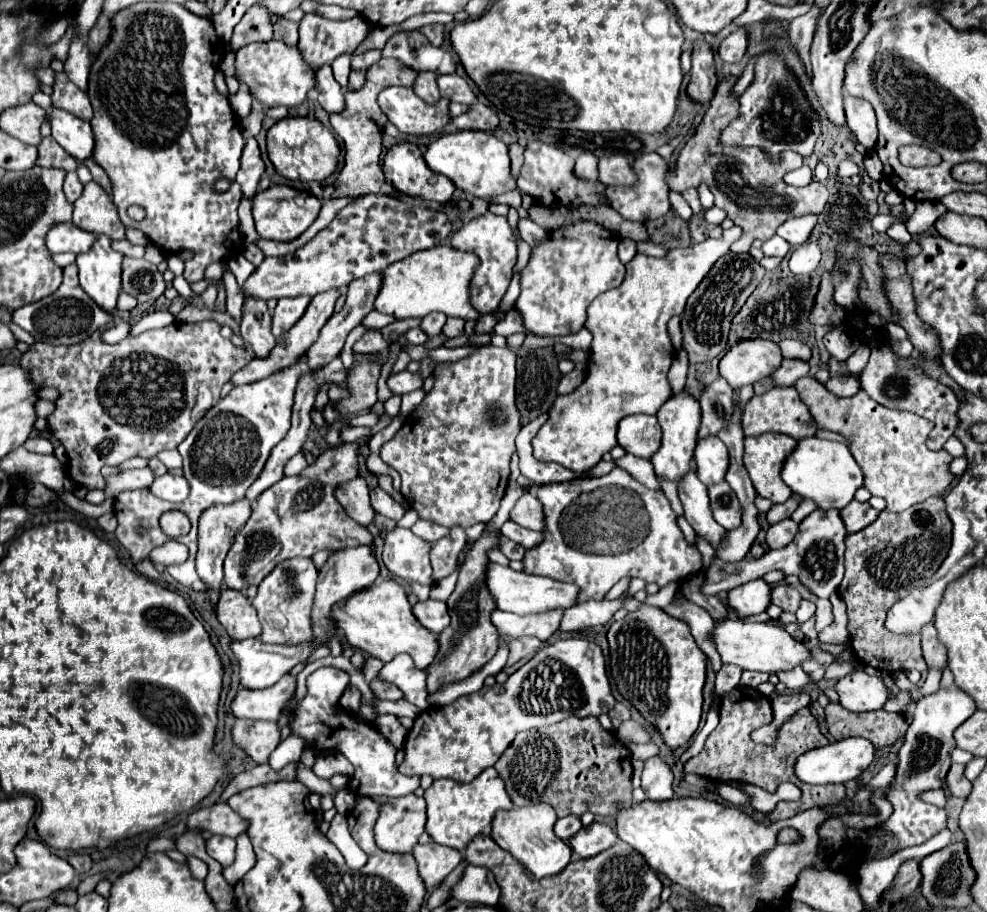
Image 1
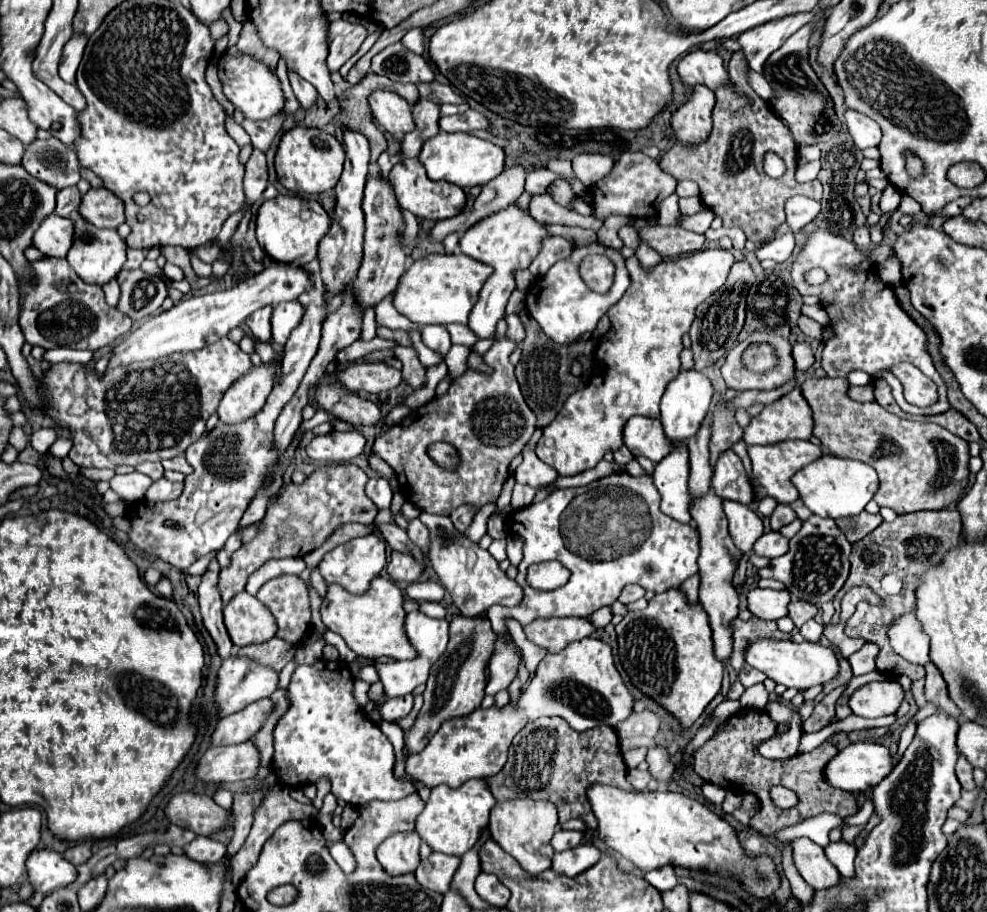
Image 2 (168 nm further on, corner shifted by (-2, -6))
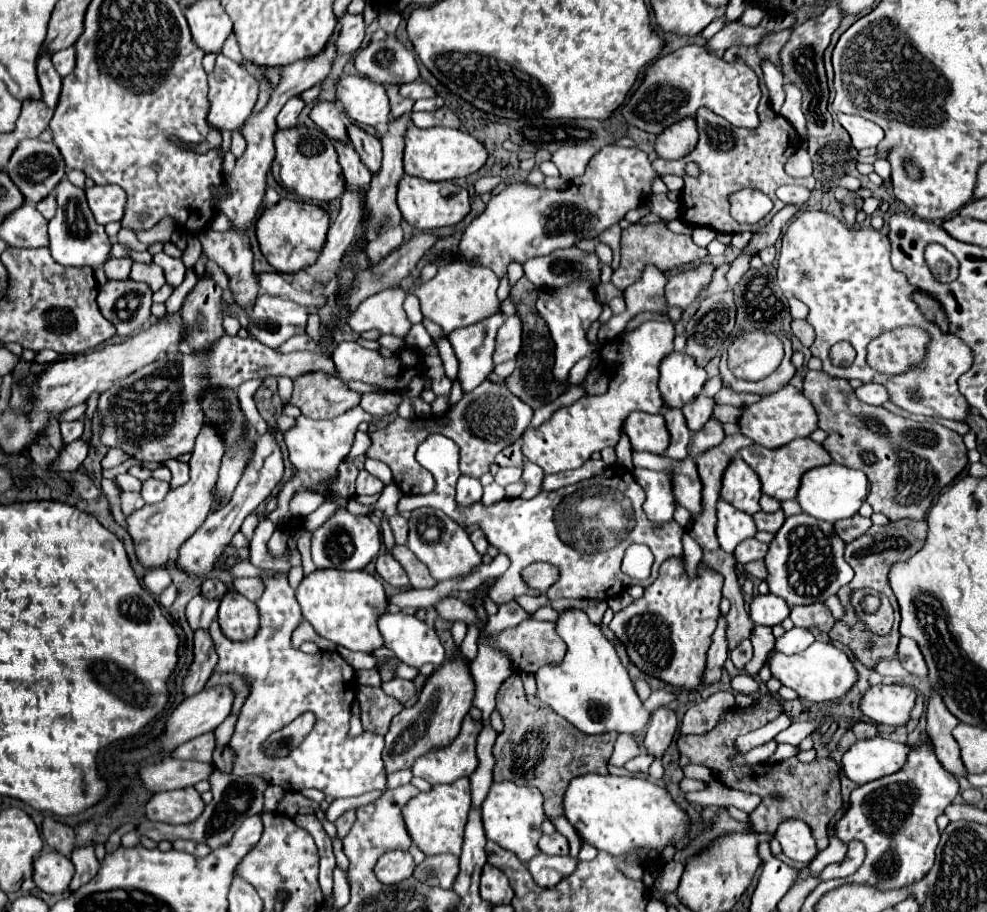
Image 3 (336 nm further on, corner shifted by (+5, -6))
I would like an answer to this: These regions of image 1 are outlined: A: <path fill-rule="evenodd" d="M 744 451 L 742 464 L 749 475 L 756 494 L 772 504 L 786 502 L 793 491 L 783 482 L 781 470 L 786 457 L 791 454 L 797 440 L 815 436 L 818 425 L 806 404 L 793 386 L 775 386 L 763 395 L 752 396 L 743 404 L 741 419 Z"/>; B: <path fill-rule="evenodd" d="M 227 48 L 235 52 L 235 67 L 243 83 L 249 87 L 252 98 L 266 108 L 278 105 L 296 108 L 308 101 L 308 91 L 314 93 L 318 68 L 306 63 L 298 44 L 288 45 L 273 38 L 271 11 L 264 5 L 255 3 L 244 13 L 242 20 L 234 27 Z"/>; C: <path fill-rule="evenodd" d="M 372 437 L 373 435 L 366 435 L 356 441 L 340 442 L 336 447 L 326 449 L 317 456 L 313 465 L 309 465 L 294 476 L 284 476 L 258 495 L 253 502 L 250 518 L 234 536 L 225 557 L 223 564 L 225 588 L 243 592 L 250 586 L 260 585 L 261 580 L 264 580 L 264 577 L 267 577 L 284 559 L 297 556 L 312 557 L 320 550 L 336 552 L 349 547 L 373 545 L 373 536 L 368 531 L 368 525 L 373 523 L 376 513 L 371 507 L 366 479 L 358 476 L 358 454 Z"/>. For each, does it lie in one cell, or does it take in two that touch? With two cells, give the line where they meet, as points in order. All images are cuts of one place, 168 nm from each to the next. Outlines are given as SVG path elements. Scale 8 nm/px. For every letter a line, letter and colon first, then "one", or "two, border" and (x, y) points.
A: two, border (745, 436), (761, 434), (763, 432), (780, 432), (797, 439)
B: two, border (272, 38), (249, 42), (235, 52)
C: two, border (357, 476), (338, 484), (333, 490), (333, 495), (350, 517), (367, 528)

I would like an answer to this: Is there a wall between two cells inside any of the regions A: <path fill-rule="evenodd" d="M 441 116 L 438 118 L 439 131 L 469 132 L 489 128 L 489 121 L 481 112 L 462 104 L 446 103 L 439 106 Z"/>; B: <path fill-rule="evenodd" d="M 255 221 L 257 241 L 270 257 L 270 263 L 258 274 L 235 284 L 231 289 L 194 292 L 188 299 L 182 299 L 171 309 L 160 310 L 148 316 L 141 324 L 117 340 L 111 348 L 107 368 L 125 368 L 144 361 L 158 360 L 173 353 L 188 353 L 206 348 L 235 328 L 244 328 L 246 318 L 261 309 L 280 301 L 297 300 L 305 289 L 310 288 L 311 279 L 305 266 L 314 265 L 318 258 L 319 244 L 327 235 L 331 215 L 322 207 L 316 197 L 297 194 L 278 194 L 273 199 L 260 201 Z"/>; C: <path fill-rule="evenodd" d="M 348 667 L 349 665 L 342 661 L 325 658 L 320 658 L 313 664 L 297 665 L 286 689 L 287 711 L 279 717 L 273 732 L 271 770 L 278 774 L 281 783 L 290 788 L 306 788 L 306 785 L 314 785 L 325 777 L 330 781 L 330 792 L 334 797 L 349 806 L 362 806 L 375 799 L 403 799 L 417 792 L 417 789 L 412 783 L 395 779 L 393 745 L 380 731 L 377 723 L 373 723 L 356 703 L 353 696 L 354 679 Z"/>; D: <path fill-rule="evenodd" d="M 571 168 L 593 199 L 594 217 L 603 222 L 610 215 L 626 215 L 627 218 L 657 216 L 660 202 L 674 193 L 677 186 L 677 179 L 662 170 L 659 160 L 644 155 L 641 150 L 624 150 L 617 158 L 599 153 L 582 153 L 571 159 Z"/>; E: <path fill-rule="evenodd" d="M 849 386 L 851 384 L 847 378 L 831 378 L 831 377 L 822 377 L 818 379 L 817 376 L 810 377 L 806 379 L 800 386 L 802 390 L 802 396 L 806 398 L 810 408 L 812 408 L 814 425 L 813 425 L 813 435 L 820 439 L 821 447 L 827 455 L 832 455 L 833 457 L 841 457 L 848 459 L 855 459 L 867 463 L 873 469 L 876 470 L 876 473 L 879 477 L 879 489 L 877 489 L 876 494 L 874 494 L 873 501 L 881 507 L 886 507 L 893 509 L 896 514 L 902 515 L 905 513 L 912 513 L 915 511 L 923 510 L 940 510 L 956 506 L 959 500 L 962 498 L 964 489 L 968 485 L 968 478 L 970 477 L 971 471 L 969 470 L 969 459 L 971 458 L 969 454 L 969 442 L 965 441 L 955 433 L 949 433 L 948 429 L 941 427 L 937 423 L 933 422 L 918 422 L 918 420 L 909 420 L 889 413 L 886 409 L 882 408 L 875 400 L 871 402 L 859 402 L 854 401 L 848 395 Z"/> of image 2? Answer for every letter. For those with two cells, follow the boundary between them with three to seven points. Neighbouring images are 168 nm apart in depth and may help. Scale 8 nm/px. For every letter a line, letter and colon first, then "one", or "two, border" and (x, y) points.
A: two, border (468, 107), (463, 112), (441, 116)
B: two, border (272, 262), (284, 262), (304, 267)
C: one
D: two, border (615, 158), (611, 169), (600, 180), (587, 188)
E: one

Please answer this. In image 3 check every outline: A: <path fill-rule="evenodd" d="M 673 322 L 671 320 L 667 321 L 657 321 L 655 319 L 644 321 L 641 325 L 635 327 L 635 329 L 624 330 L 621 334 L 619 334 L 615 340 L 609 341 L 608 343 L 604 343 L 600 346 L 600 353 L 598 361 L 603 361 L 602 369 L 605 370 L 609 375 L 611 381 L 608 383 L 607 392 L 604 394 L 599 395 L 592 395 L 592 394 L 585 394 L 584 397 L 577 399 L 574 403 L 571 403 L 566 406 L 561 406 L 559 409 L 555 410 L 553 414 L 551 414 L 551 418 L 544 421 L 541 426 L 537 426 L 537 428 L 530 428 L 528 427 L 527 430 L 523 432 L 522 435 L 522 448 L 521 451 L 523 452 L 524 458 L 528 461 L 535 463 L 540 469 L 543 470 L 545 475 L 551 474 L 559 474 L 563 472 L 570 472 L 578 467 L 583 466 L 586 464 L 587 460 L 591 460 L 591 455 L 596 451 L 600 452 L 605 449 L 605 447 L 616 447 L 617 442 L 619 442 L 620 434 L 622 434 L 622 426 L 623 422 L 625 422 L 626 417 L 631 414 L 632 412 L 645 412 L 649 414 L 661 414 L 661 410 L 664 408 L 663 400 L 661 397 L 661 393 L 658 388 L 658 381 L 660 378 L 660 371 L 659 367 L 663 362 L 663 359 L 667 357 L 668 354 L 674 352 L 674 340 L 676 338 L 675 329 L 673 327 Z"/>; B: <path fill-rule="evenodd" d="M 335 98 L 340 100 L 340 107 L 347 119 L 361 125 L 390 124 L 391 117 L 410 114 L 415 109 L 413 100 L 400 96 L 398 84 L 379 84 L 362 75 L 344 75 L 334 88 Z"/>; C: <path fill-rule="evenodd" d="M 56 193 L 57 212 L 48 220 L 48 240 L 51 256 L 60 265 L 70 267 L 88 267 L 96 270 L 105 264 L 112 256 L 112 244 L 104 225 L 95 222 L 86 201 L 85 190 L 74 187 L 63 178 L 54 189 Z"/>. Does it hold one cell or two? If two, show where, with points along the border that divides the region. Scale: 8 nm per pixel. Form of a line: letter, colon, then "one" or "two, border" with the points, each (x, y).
A: one
B: two, border (384, 84), (388, 100), (391, 116)
C: one

